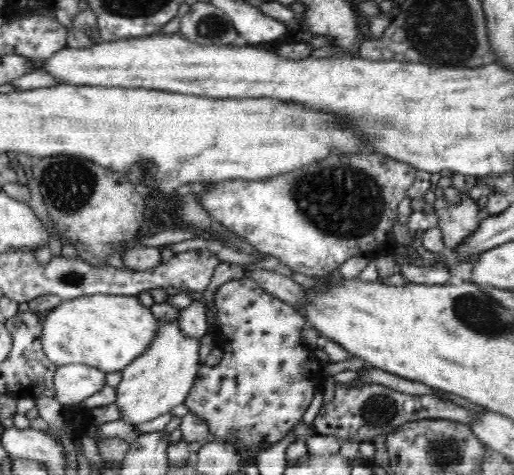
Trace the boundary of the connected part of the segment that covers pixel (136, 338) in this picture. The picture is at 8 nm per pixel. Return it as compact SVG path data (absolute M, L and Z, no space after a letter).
M95 293L92 296L81 296L75 299L63 300L55 308L42 315L43 331L40 338L42 350L57 366L67 364L87 364L103 372L123 371L140 354L147 350L150 341L157 332L157 323L149 307L143 306L137 296L114 296L105 293Z

